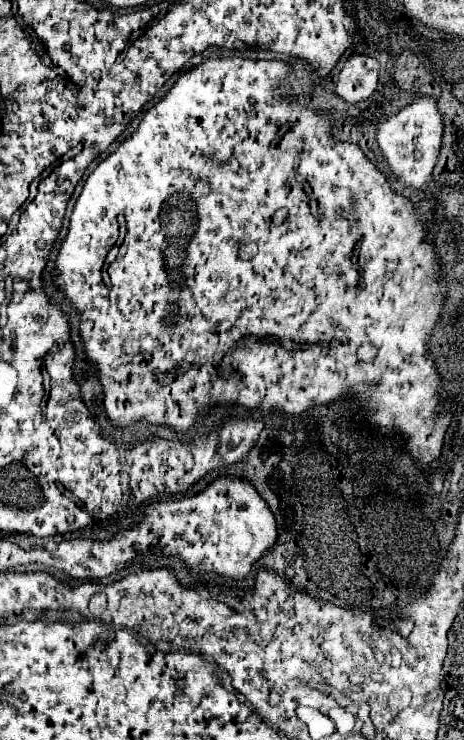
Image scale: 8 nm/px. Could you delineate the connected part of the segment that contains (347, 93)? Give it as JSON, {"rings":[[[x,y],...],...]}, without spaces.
{"rings":[[[355,54],[351,56],[337,80],[335,94],[347,102],[367,100],[379,82],[379,62],[371,56]]]}

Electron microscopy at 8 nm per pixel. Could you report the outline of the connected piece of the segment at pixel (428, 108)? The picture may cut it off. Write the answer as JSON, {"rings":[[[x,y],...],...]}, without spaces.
{"rings":[[[419,96],[411,106],[405,106],[401,112],[389,116],[377,126],[377,144],[381,146],[385,158],[389,160],[391,174],[405,186],[421,188],[433,172],[433,166],[439,156],[443,136],[443,118],[433,98]]]}

